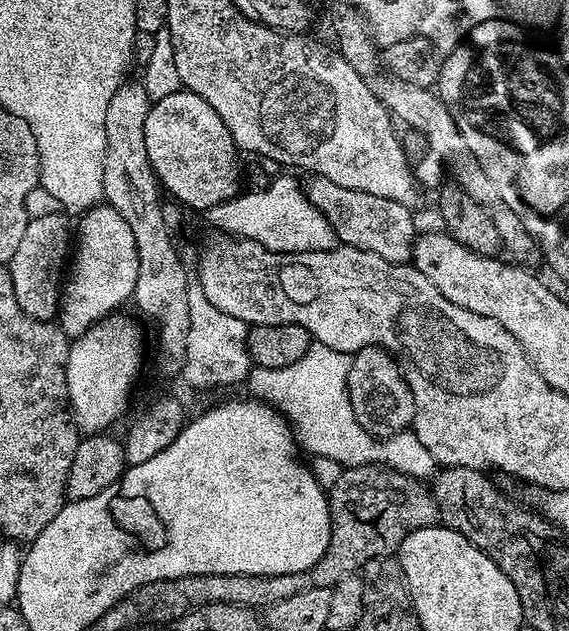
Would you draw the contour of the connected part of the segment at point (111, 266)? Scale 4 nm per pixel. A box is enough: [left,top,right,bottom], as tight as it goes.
[55,205,139,340]

